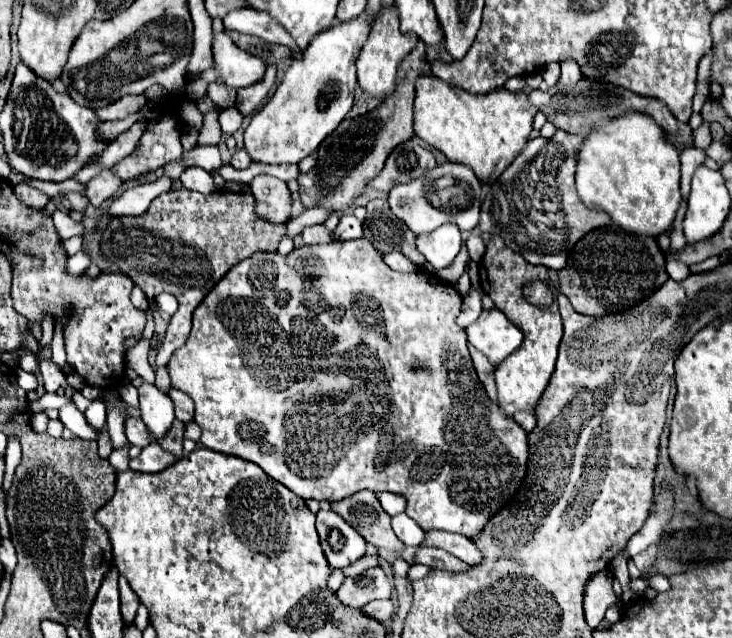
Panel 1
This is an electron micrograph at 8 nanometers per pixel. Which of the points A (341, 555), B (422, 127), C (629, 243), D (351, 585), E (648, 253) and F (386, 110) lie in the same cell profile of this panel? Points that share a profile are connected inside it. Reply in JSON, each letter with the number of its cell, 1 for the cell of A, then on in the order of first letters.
{"A":1,"B":2,"C":3,"D":4,"E":3,"F":5}

